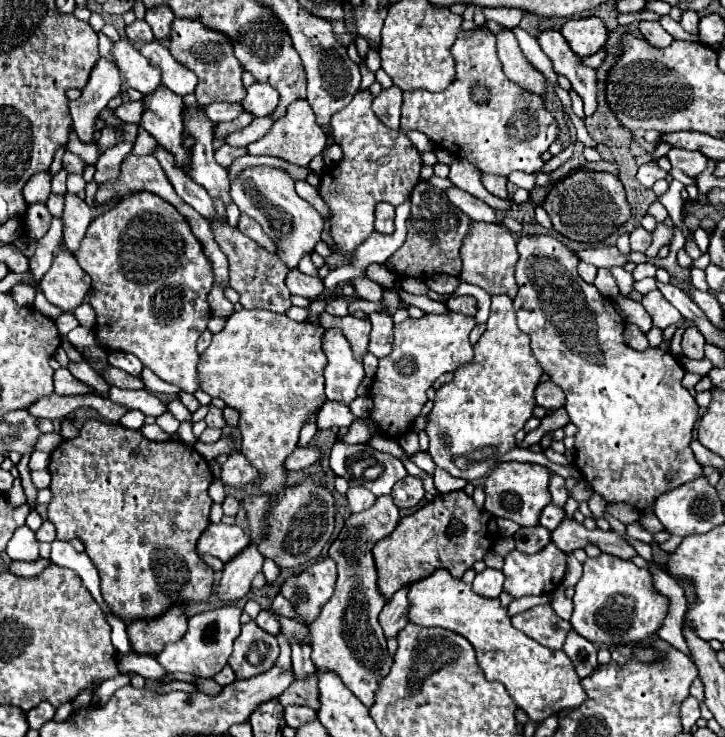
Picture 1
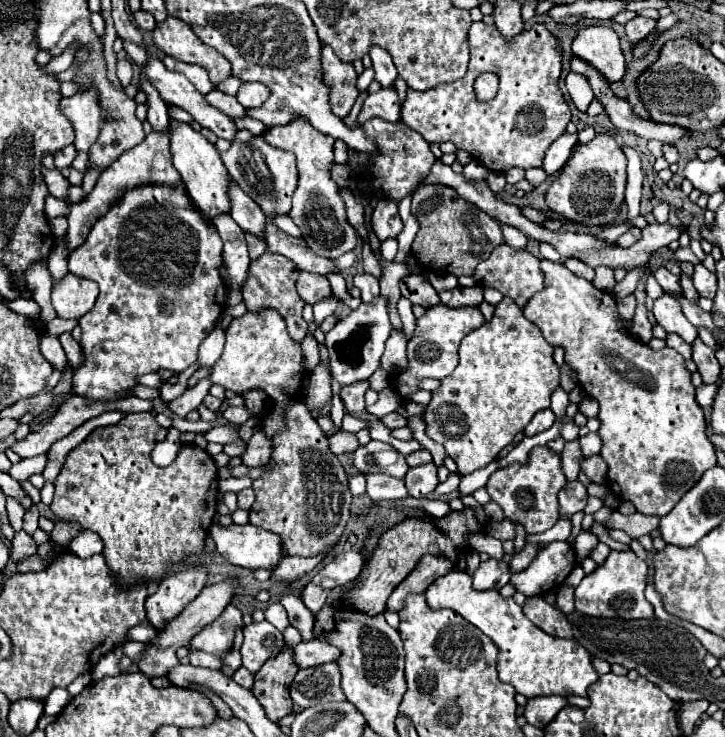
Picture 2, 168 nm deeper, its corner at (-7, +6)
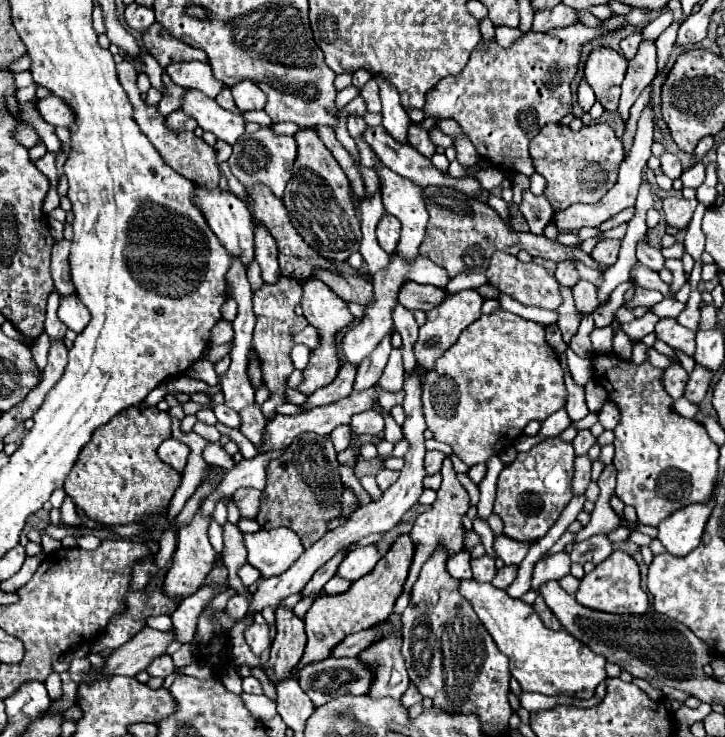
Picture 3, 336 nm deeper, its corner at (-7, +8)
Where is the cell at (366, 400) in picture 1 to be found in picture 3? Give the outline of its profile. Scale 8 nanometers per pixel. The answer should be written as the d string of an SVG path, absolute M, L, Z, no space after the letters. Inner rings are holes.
M379 404L375 406L375 410L379 412L385 421L385 426L384 426L384 433L385 433L385 440L396 444L399 441L401 441L404 438L402 428L399 426L393 419L393 417L389 414L386 414L384 410L382 409Z

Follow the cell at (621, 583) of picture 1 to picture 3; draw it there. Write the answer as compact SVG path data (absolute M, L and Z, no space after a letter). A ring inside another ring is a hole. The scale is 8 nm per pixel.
M615 550L607 560L597 564L593 572L581 578L575 600L591 610L601 610L611 614L643 614L649 608L649 598L641 590L639 566L633 560L633 556L629 556L623 550Z

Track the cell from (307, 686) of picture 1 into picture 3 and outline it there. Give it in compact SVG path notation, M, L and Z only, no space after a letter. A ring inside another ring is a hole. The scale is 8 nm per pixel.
M327 658L303 668L299 686L315 706L343 694L367 694L375 680L373 668L355 658Z

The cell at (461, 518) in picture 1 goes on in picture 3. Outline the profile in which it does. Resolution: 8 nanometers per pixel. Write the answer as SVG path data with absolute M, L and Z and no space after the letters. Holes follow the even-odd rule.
M401 536L391 546L391 550L379 560L377 568L373 572L369 572L367 576L359 578L357 582L353 582L353 586L347 592L335 594L335 596L321 596L319 600L313 602L313 606L307 610L304 617L307 646L305 646L305 652L299 660L299 664L291 670L291 674L295 678L299 678L299 672L305 666L329 658L331 650L343 640L343 636L371 628L371 626L387 620L393 614L393 606L395 606L397 598L401 596L403 584L409 574L413 552L415 552L415 548L411 544L411 538Z

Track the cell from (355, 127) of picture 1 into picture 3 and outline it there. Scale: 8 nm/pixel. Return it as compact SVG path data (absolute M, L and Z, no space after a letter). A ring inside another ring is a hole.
M411 126L409 128L409 144L415 150L419 150L423 156L427 156L427 158L431 158L435 154L435 148L437 148L433 144L433 140L429 138L429 130L423 130L419 126Z

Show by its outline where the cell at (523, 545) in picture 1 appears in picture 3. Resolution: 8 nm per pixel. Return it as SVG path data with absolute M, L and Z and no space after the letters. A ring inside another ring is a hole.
M503 566L503 568L495 574L495 578L491 580L491 584L493 584L495 588L505 590L505 588L515 580L515 576L517 576L517 566Z

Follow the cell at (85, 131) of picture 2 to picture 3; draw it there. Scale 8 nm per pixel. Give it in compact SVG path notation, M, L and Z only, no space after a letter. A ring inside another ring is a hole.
M49 94L47 98L41 98L37 110L45 118L45 122L53 126L71 126L71 112L67 112L67 104L63 104L63 100L59 100L57 96Z

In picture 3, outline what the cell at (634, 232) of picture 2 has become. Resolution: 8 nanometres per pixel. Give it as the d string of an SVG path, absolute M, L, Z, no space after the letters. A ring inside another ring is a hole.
M601 240L593 248L591 258L599 264L599 270L605 270L605 268L609 268L609 266L615 264L619 248L621 248L621 240Z

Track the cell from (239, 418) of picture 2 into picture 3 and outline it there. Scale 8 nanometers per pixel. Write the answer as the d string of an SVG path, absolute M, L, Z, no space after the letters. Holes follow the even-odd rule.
M247 406L241 412L241 432L251 440L257 448L259 454L265 454L263 450L263 438L265 438L265 428L267 428L267 418L261 414L257 406Z

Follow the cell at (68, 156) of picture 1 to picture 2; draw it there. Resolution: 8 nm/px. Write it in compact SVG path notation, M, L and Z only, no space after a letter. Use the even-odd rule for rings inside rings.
M73 144L65 146L63 150L59 150L59 154L55 154L55 166L57 166L57 170L61 170L65 166L71 166L71 162L75 160L75 156L77 156L77 150L75 150Z

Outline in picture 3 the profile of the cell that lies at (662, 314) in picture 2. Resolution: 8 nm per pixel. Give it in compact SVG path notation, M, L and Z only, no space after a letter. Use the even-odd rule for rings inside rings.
M663 318L655 326L655 336L673 350L681 350L687 356L693 356L695 352L695 332L679 326L675 318Z

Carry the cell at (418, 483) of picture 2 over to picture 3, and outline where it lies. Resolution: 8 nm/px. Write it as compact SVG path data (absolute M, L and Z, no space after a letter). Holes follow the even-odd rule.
M429 450L425 456L425 470L427 474L435 474L441 468L441 462L445 460L445 454L439 450Z

